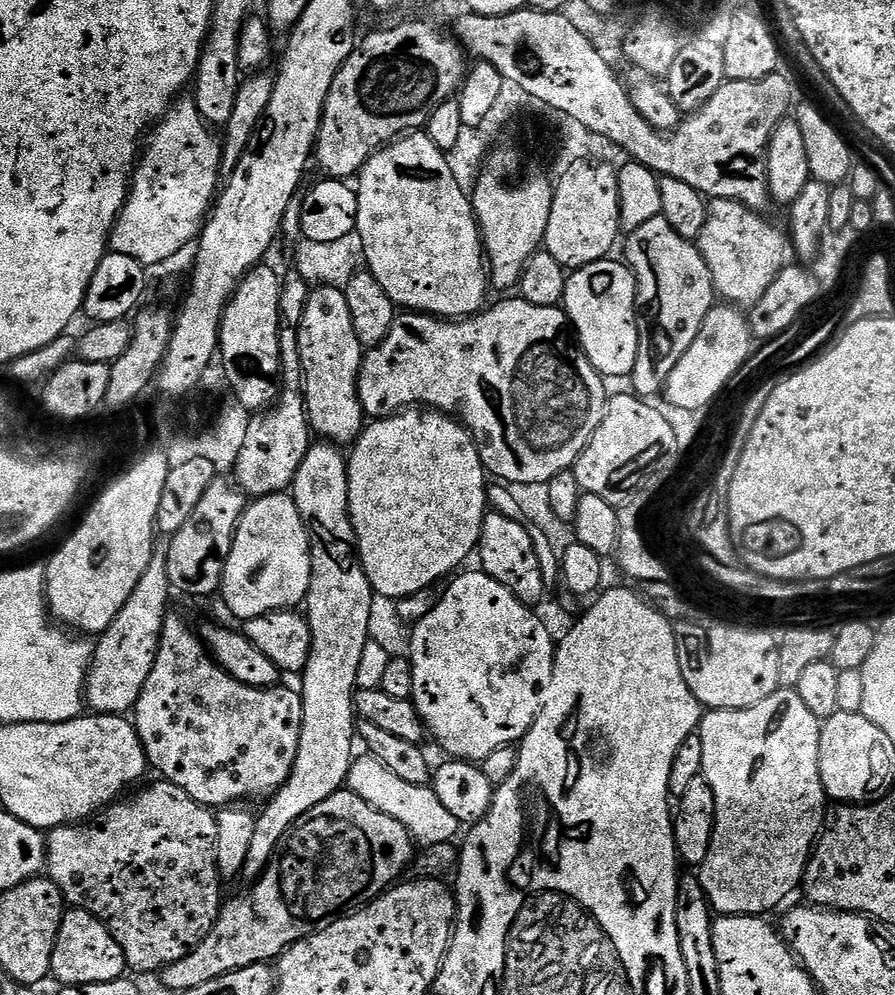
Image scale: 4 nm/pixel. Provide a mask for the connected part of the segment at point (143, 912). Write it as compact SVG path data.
M159 783L142 789L137 796L109 804L83 822L51 829L46 836L46 876L64 895L65 905L81 908L102 921L114 934L114 942L122 946L124 963L131 971L153 974L190 955L210 934L222 907L222 877L216 868L218 826L213 809L194 802L178 786Z

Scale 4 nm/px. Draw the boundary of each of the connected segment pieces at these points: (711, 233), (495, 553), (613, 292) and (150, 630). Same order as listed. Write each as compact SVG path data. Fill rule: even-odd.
M711 199L697 248L710 268L711 280L717 295L725 302L739 308L751 308L761 300L774 278L785 267L784 252L788 242L770 226L755 209L734 199Z
M493 510L485 512L478 545L479 556L479 567L490 578L502 582L502 586L506 586L506 590L510 590L514 598L529 606L536 606L536 603L543 598L546 587L538 556L535 554L534 542L522 524Z
M605 258L575 269L569 275L562 305L568 313L580 349L601 376L631 377L638 358L636 277L627 263Z
M160 546L153 551L146 574L138 578L134 594L126 598L126 606L110 622L106 631L99 633L92 650L92 665L84 683L84 699L87 707L96 714L128 714L133 711L142 694L142 686L150 680L150 670L154 666L156 651L160 645L160 635L164 617L169 615L168 595L174 589L166 570L167 547Z

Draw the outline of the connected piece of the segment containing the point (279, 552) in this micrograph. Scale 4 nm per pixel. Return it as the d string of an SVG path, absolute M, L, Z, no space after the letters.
M275 492L273 496L255 497L240 515L230 558L226 558L222 585L225 606L237 616L237 621L240 622L258 618L258 614L277 612L283 608L295 609L307 601L311 577L312 555L308 545L308 531L302 522L302 514L298 514L298 506L292 500L291 495Z

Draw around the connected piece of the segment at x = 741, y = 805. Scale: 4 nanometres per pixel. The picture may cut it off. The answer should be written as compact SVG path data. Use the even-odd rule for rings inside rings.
M777 688L770 698L762 698L749 708L717 708L708 710L701 715L698 734L702 738L702 775L714 790L714 802L716 803L716 821L714 822L714 834L708 847L708 853L703 864L699 865L698 875L700 885L704 887L704 893L708 896L709 905L713 913L720 916L759 916L767 917L767 912L772 912L792 891L801 887L804 872L808 868L808 857L822 831L822 825L826 819L826 797L820 767L818 766L818 746L820 745L820 726L822 721L810 714L810 709L798 698L795 688Z

